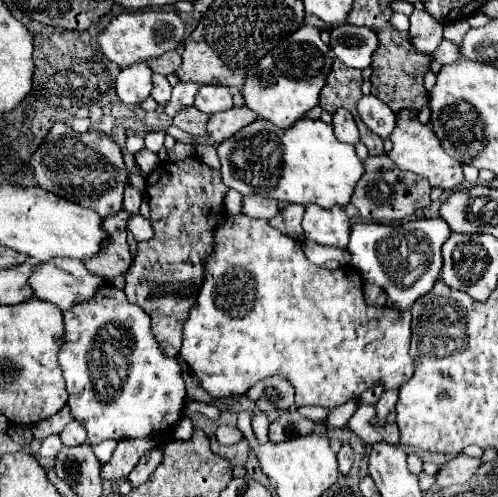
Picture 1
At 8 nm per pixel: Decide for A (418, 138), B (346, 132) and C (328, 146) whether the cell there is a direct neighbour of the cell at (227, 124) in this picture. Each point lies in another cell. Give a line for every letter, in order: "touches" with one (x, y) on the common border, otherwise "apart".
A: apart
B: apart
C: touches (238, 131)

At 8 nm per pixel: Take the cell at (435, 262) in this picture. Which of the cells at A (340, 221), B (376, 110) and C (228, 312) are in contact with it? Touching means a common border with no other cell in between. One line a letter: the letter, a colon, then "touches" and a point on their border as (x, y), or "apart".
A: touches (349, 234)
B: apart
C: touches (358, 273)

